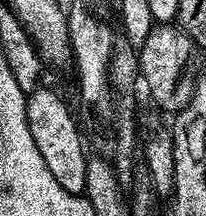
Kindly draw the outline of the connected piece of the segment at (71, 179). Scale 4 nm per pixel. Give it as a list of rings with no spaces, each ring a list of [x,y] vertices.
[[[36,89],[27,97],[27,135],[33,139],[35,152],[41,155],[41,159],[45,159],[53,179],[57,179],[65,191],[82,194],[87,187],[85,171],[89,153],[72,106],[70,109],[51,89]]]

